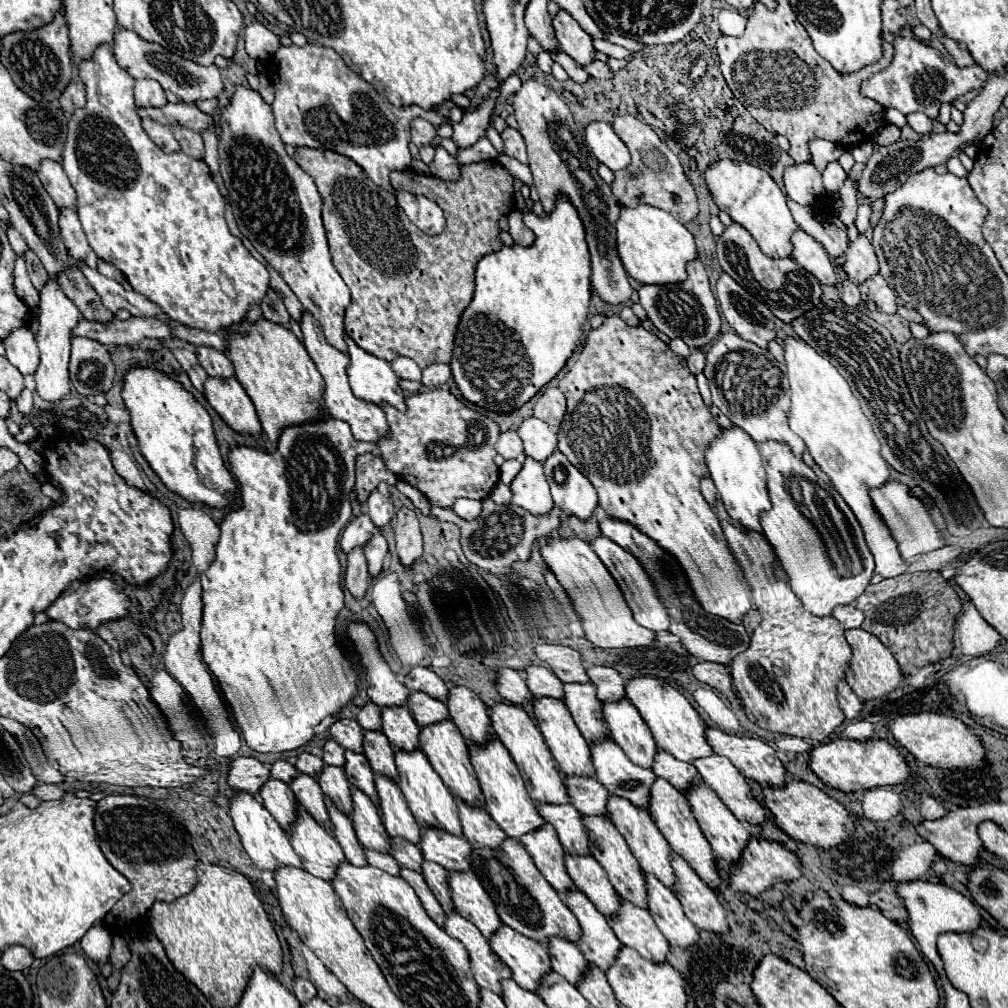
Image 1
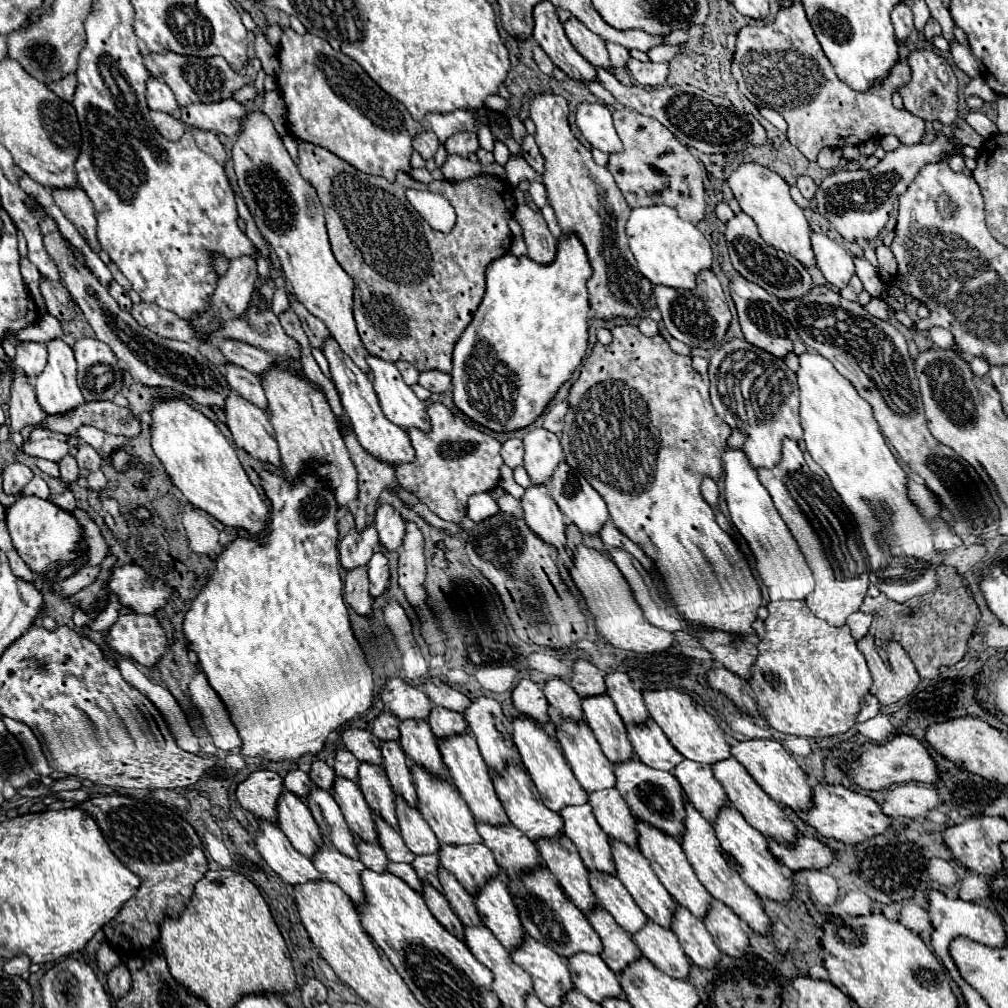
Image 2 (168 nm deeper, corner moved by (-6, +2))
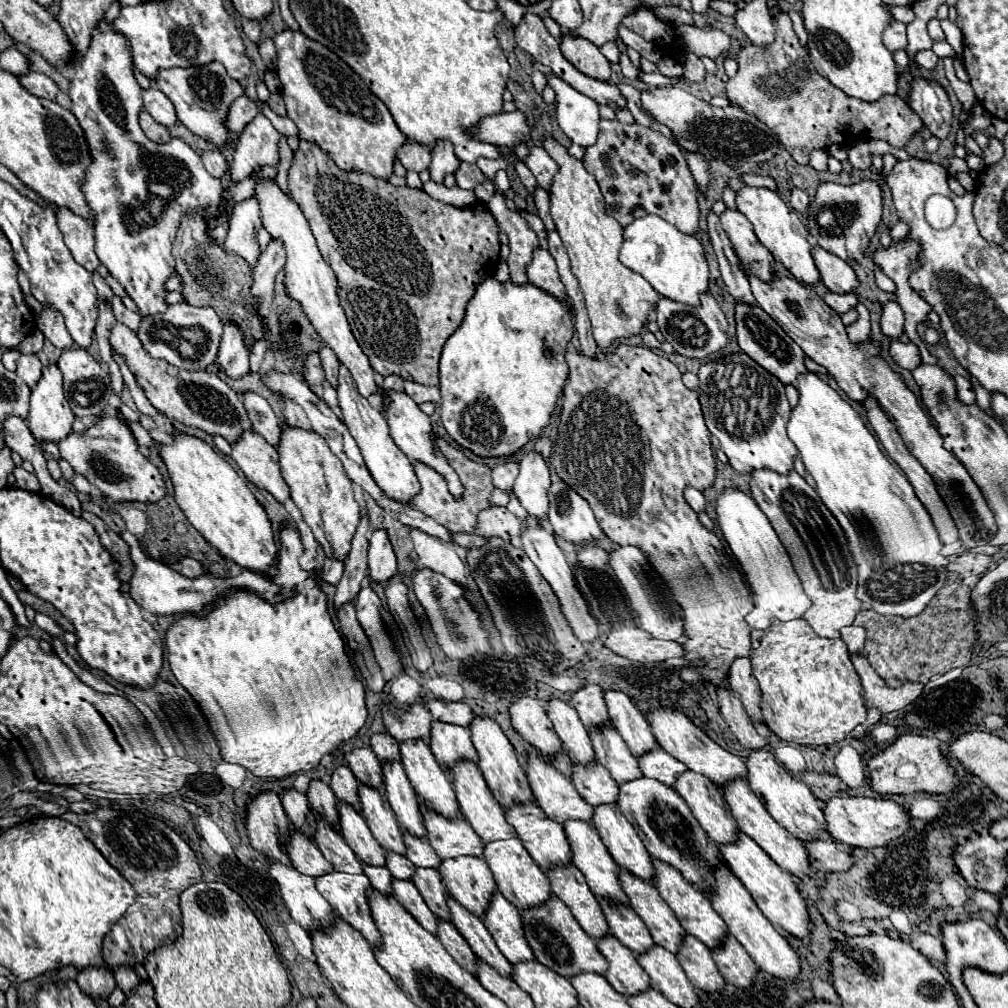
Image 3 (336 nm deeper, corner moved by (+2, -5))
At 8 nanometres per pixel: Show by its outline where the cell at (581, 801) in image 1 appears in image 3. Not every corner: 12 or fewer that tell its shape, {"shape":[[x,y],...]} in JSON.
{"shape":[[615,804],[591,824],[621,868],[653,878],[649,852]]}

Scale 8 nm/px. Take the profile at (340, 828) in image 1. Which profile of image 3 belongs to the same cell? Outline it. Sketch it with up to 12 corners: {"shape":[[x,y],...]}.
{"shape":[[363,864],[371,886],[383,894],[389,892],[391,872],[383,866]]}

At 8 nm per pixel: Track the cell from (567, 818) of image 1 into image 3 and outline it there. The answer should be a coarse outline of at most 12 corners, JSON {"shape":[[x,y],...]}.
{"shape":[[563,822],[573,858],[597,898],[627,904],[619,866],[591,822]]}

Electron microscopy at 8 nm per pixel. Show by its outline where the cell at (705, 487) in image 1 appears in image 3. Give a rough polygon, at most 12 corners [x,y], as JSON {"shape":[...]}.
{"shape":[[685,488],[685,500],[695,512],[705,510],[705,496]]}

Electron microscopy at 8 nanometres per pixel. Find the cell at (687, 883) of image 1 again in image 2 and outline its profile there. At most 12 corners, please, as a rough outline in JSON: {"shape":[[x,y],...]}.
{"shape":[[721,901],[703,923],[723,955],[749,953],[741,919]]}

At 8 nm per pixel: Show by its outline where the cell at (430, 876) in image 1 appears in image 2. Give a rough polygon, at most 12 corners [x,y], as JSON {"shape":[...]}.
{"shape":[[439,869],[445,899],[463,925],[483,925],[473,895]]}

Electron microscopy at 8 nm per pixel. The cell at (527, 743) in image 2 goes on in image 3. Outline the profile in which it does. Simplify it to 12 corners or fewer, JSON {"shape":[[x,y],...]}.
{"shape":[[527,754],[535,802],[551,820],[591,820],[593,806],[555,766]]}

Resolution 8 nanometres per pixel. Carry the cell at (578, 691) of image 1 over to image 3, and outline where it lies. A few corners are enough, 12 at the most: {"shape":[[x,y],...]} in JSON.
{"shape":[[613,726],[591,730],[595,760],[617,784],[643,776]]}

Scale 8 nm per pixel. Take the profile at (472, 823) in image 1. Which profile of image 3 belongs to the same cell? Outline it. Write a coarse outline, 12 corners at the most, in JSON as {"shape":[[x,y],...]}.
{"shape":[[519,838],[487,842],[499,892],[519,910],[551,896]]}

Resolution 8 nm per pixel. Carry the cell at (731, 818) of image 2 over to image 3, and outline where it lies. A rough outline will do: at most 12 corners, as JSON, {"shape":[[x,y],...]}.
{"shape":[[739,832],[719,844],[765,918],[785,932],[811,932],[793,876]]}

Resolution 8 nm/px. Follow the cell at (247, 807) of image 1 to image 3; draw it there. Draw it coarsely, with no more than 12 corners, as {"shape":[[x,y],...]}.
{"shape":[[271,860],[287,910],[309,930],[329,926],[333,910],[311,876]]}

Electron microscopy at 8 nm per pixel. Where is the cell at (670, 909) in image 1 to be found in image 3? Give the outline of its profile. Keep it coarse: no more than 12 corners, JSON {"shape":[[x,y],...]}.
{"shape":[[685,934],[677,960],[693,986],[717,992],[725,980],[711,950]]}

